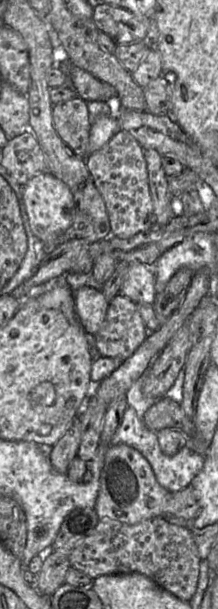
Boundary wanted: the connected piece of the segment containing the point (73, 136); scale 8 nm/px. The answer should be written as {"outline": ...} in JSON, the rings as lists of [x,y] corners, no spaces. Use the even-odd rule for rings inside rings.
{"outline":[[[75,98],[53,105],[53,123],[57,134],[75,155],[86,160],[91,117],[85,100]]]}

